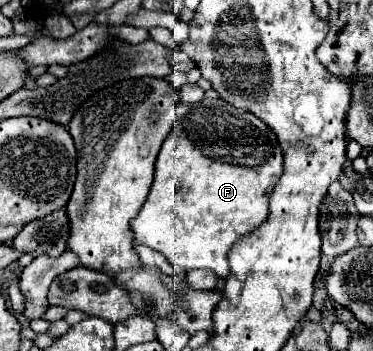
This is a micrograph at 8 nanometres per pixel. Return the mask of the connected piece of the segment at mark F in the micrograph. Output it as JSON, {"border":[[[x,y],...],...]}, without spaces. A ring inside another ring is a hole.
{"border":[[[203,98],[199,102],[193,102],[193,104],[177,104],[175,106],[175,126],[171,130],[171,134],[167,136],[167,140],[163,142],[161,146],[161,152],[157,156],[157,162],[155,162],[155,178],[153,178],[153,186],[151,186],[151,192],[147,196],[147,200],[143,202],[139,214],[131,220],[131,230],[135,232],[135,240],[139,244],[145,244],[145,246],[151,246],[155,248],[157,252],[161,252],[171,264],[175,270],[191,270],[191,268],[207,268],[211,270],[217,278],[227,278],[229,276],[229,260],[227,260],[227,254],[231,250],[231,246],[241,238],[241,236],[247,236],[251,234],[257,226],[261,226],[265,220],[267,220],[267,214],[269,214],[269,196],[277,184],[277,180],[281,178],[283,174],[283,148],[279,146],[279,140],[277,140],[277,134],[261,120],[257,118],[255,114],[251,114],[249,110],[243,110],[243,108],[235,108],[231,106],[229,102],[217,98],[217,100],[209,100],[209,98]]]}

